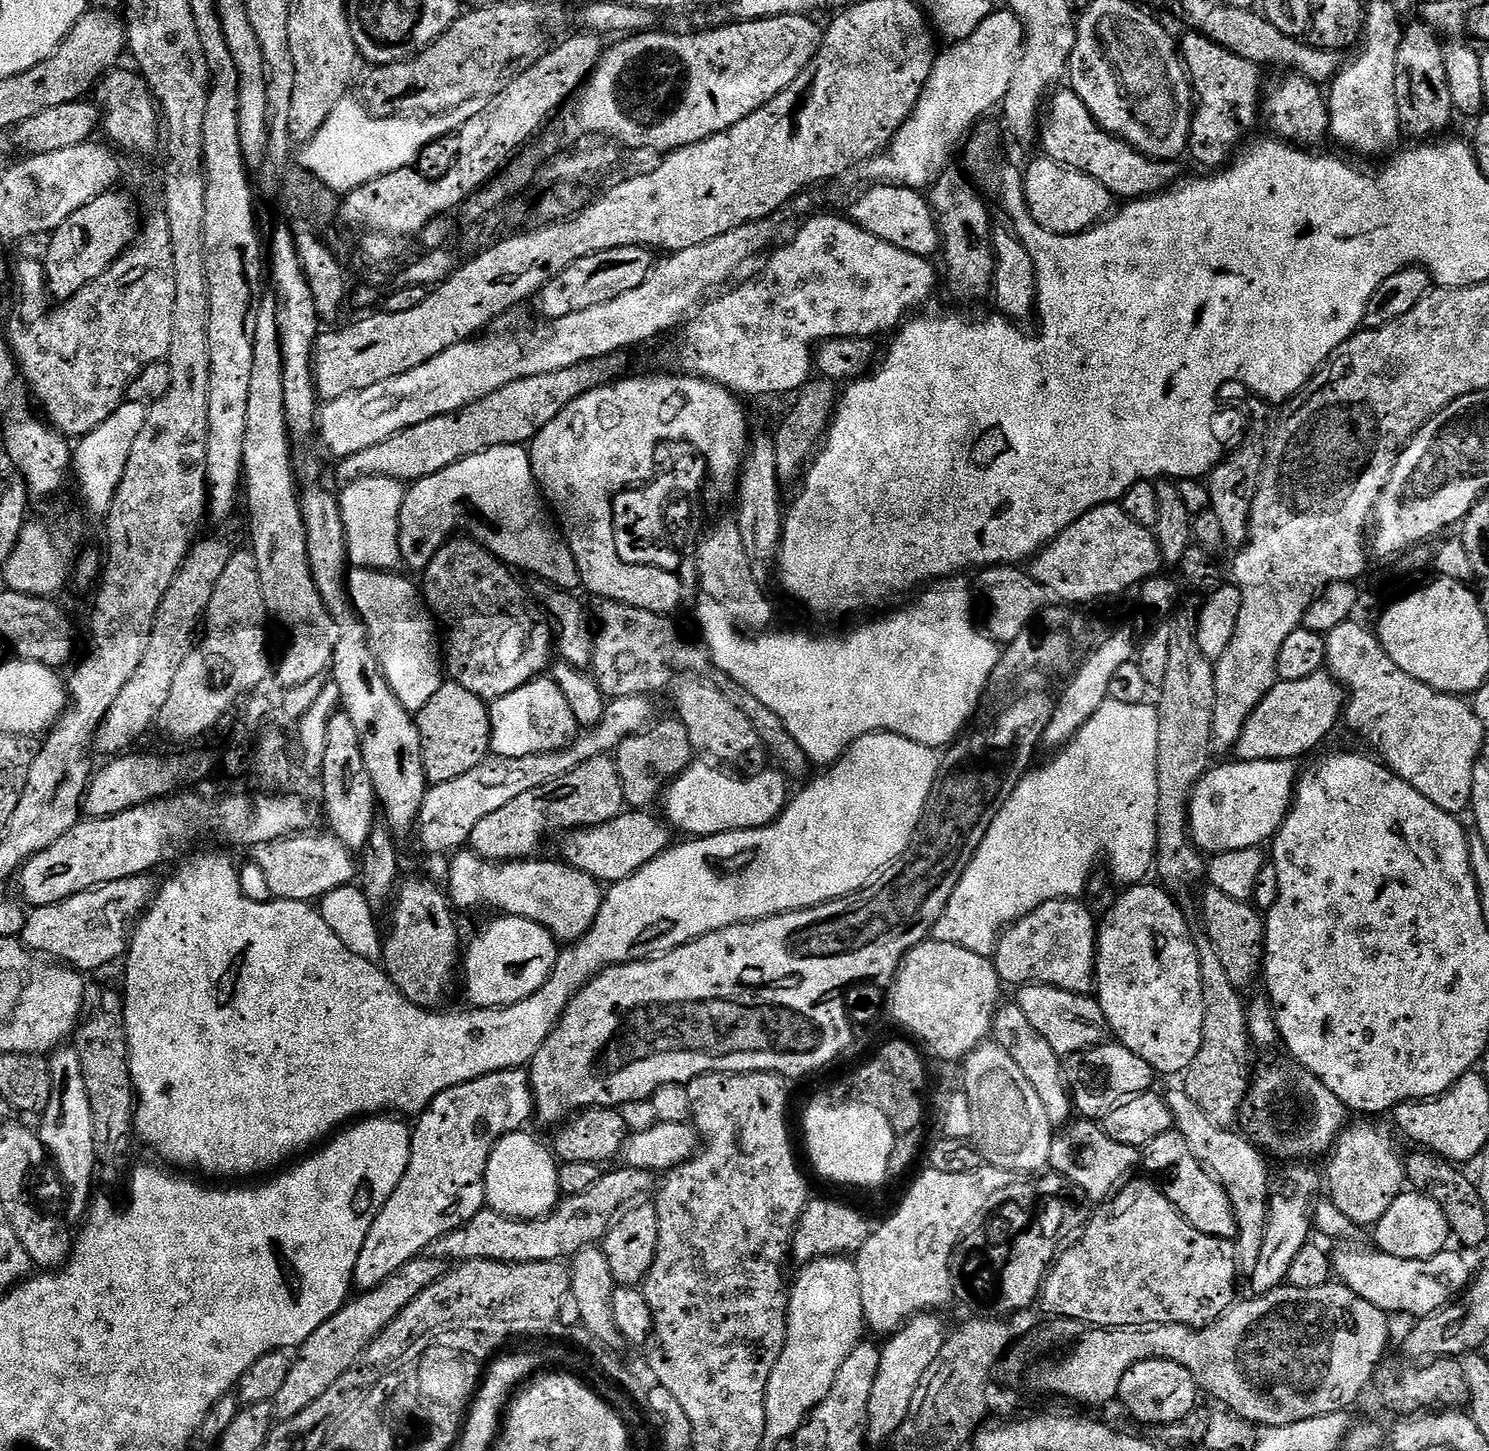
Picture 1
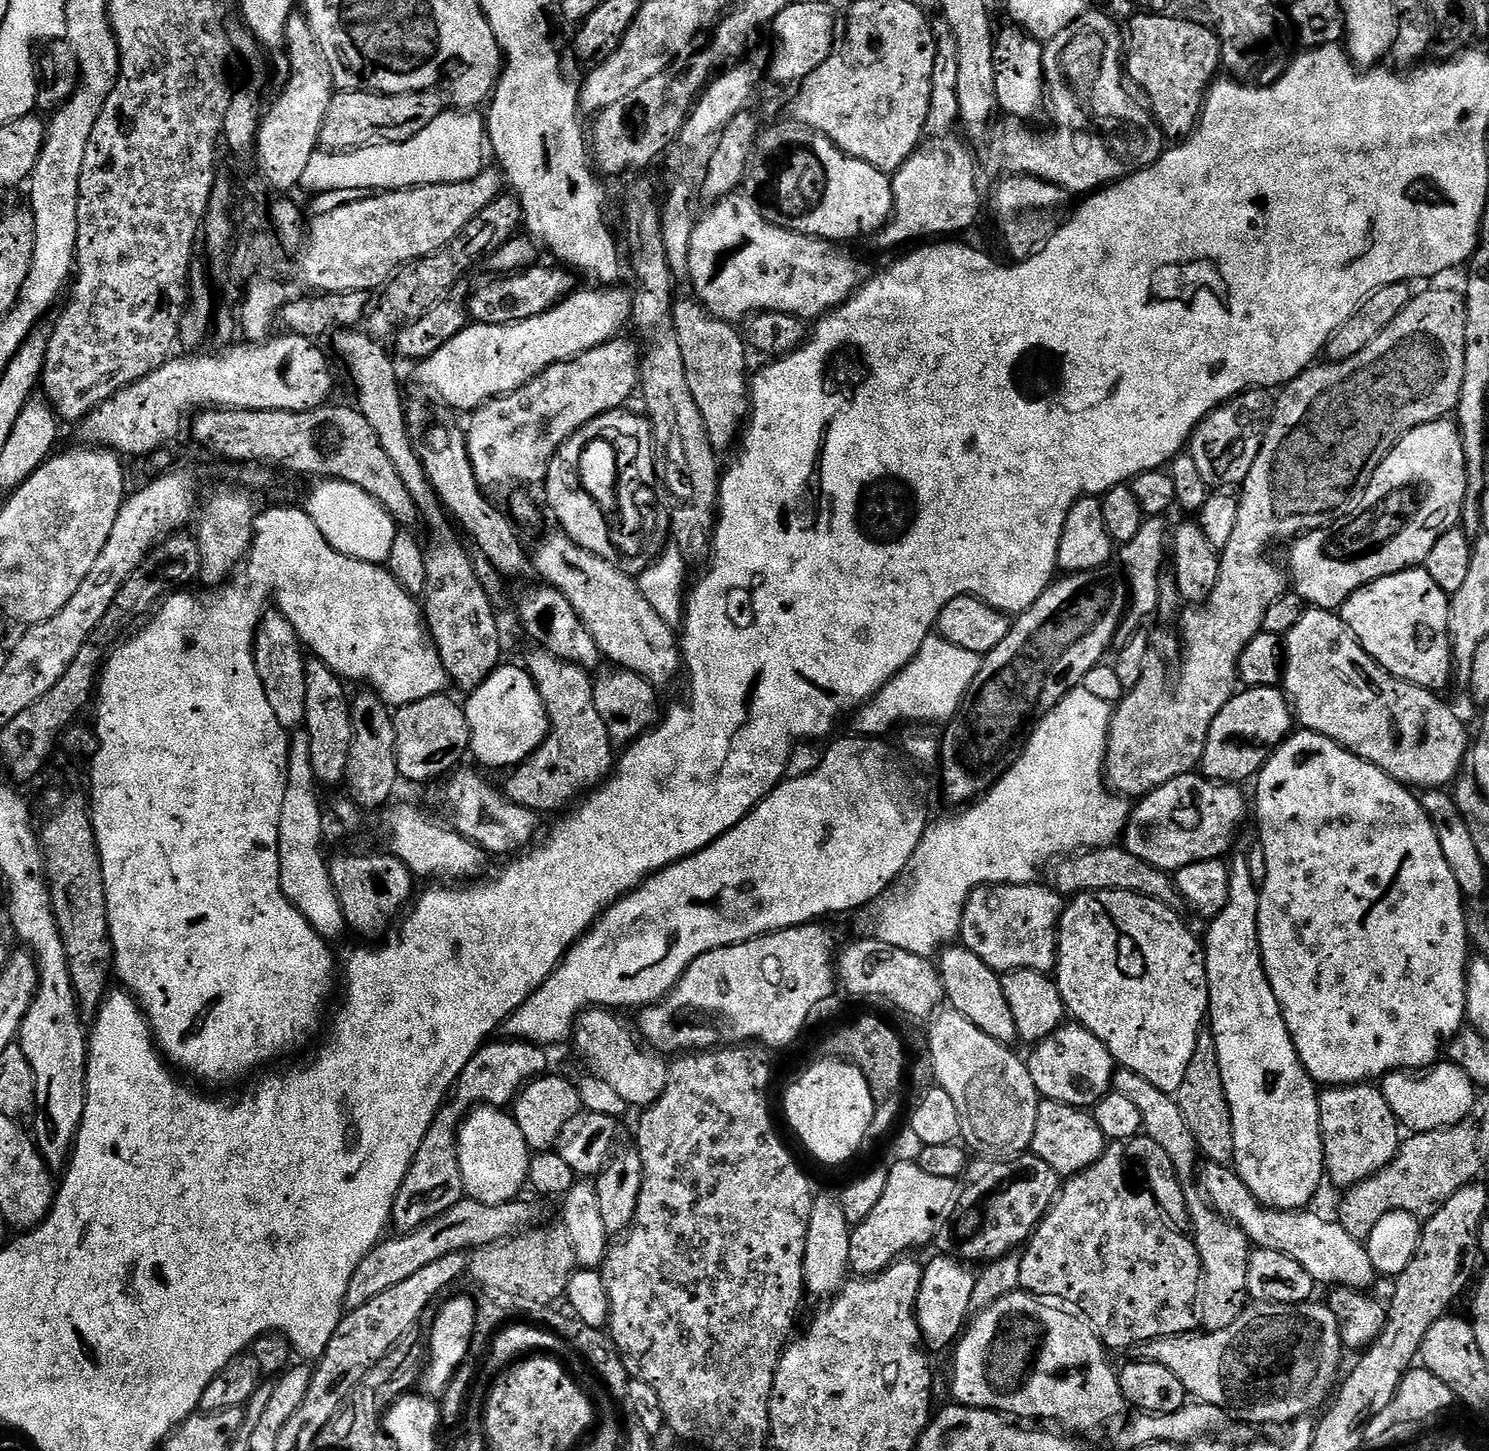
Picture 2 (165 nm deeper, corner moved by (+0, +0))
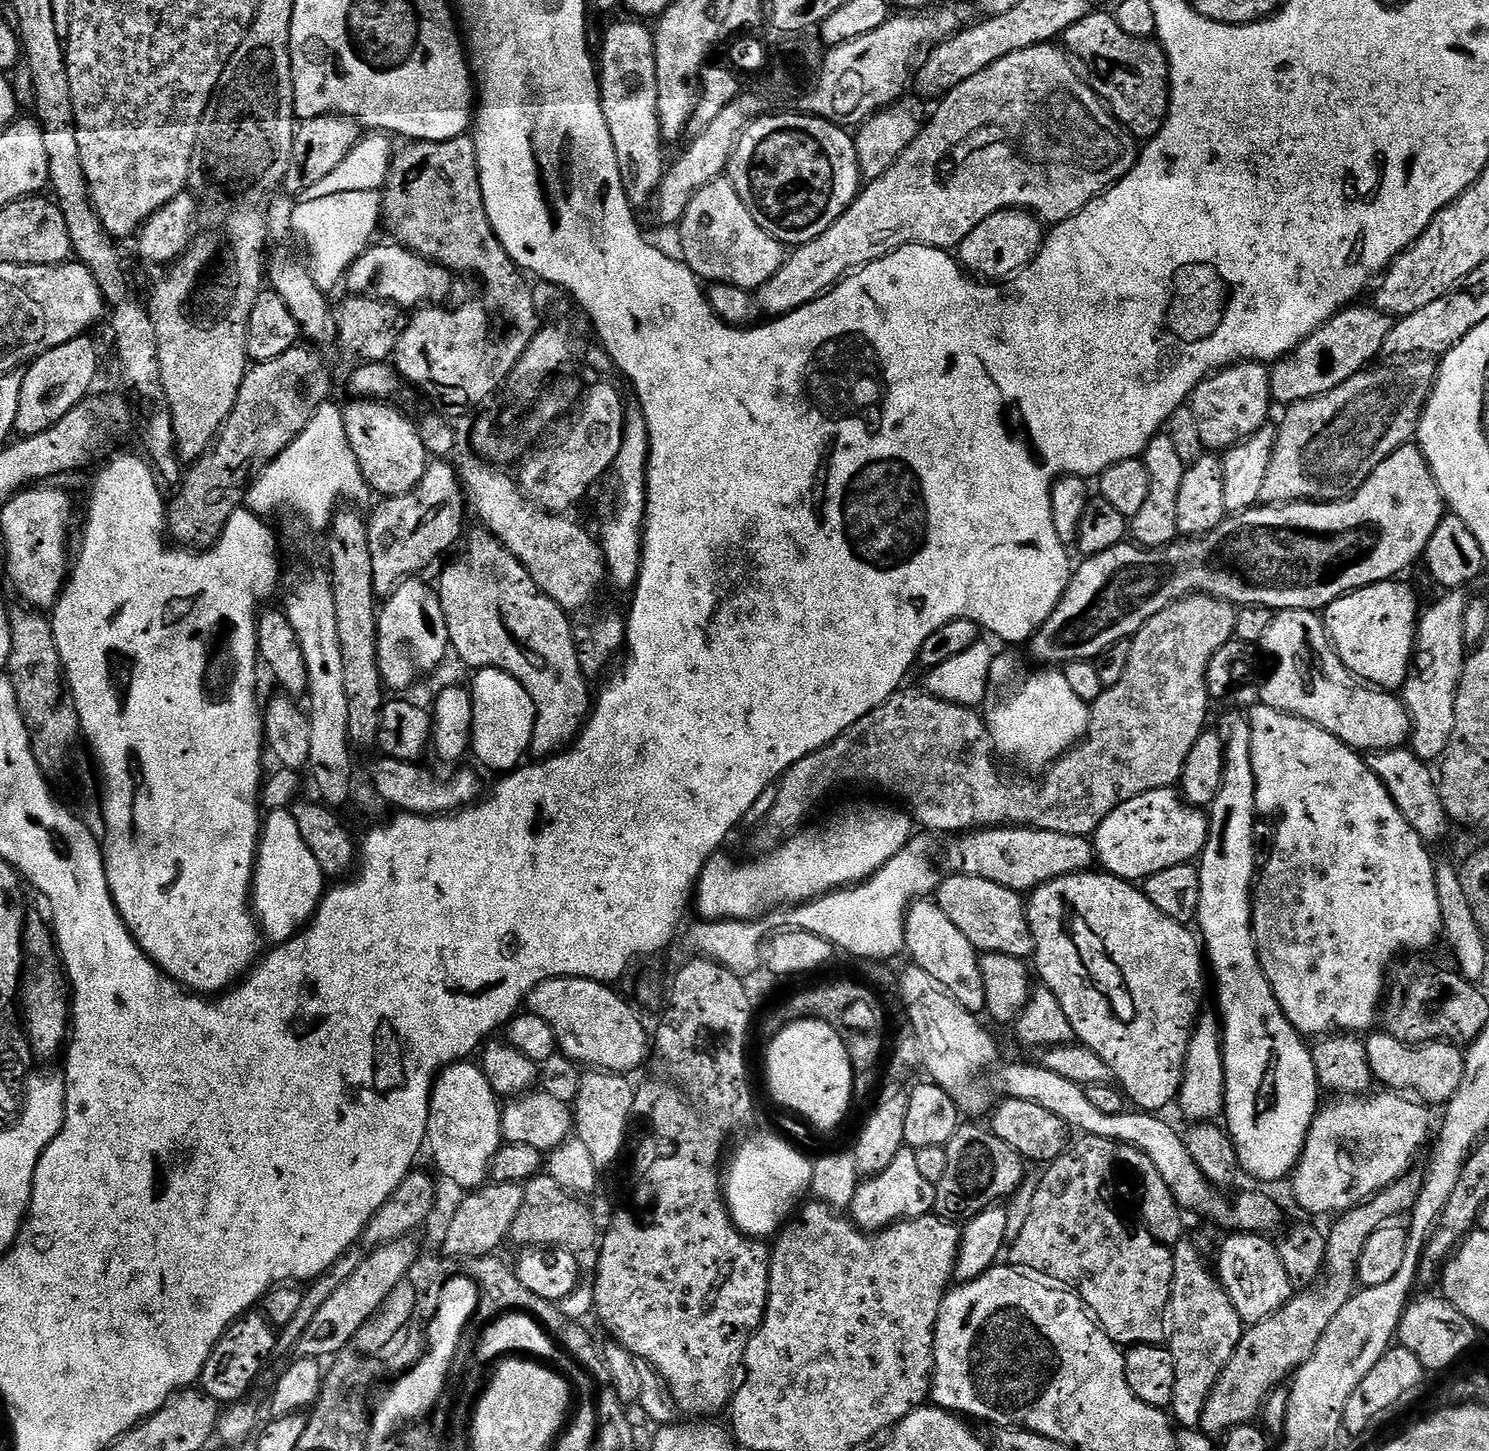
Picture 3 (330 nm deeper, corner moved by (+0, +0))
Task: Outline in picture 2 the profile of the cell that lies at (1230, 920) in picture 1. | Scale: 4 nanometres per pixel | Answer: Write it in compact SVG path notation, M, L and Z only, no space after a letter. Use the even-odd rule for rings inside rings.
M1123 846L1089 848L1065 855L1051 872L1052 888L1068 898L1077 892L1137 892L1140 896L1162 902L1178 913L1183 913L1186 908L1182 894L1176 888L1176 881L1169 873L1150 866L1150 862L1142 862L1142 858L1130 854L1130 850Z

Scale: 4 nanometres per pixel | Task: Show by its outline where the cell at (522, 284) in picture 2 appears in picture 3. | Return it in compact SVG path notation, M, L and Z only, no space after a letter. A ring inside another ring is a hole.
M373 243L353 261L346 275L347 291L354 296L369 296L371 300L386 300L404 310L443 305L447 301L444 299L452 292L453 273L401 244L387 243Z

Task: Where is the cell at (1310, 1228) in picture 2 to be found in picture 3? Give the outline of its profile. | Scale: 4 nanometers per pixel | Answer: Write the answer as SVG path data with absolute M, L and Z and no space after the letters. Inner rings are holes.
M1039 1063L1036 1064L1008 1064L996 1076L995 1087L1004 1091L1003 1095L1009 1100L1025 1100L1026 1102L1038 1102L1050 1114L1058 1114L1062 1122L1068 1124L1069 1129L1086 1136L1097 1136L1113 1140L1119 1146L1129 1144L1136 1148L1154 1166L1158 1166L1158 1174L1162 1174L1166 1186L1170 1186L1170 1194L1180 1203L1181 1209L1193 1208L1212 1220L1217 1220L1224 1230L1237 1232L1254 1232L1257 1234L1272 1234L1272 1231L1280 1224L1280 1208L1268 1196L1260 1192L1244 1192L1231 1204L1213 1186L1208 1179L1198 1170L1194 1158L1188 1153L1188 1145L1185 1137L1180 1136L1167 1124L1160 1114L1141 1112L1139 1110L1126 1110L1122 1114L1105 1114L1103 1110L1097 1110L1086 1098L1084 1088L1079 1084L1070 1082L1050 1070L1046 1070Z

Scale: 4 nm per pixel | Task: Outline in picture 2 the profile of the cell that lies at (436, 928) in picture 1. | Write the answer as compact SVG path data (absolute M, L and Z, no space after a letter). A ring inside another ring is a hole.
M383 851L344 852L341 856L331 857L328 866L332 885L342 906L344 923L360 936L382 935L391 926L392 919L405 911L406 905L414 896L412 871L398 857L393 856L391 851Z

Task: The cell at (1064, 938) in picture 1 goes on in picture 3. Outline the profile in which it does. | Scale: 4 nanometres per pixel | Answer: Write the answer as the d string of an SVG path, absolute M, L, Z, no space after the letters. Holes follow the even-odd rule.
M955 873L941 881L934 898L943 913L966 935L978 952L1006 954L1023 960L1035 953L1025 899L1008 887Z

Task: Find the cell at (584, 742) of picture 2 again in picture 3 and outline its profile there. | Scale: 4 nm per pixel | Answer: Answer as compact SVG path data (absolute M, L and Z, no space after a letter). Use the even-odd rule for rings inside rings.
M476 526L470 532L462 544L464 553L453 564L445 566L440 584L438 583L451 651L457 652L461 662L469 664L472 670L500 668L510 673L527 690L536 707L537 723L532 735L531 755L536 758L555 756L579 737L594 703L593 693L588 693L590 680L584 676L578 662L577 644L573 636L574 624L568 621L571 620L569 613L558 607L536 585L526 566L522 566L522 562L514 558L514 554L510 554L510 550L506 550L506 546L487 528Z

